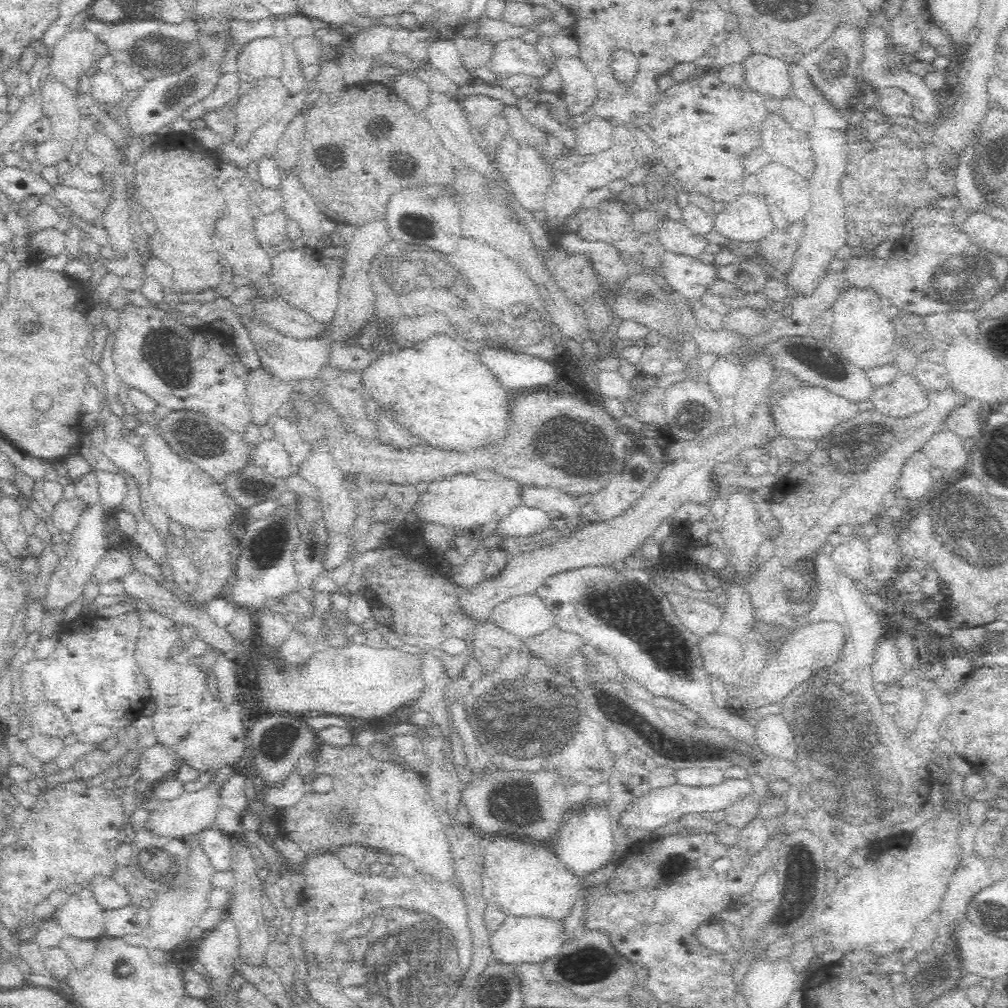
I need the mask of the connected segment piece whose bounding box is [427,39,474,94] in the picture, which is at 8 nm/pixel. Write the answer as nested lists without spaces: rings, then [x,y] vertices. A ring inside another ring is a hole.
[[[452,39],[435,40],[427,50],[431,66],[437,68],[461,91],[461,94],[471,89],[473,80],[462,68],[456,45]]]

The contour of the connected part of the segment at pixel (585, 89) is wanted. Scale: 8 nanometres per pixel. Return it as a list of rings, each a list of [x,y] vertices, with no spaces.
[[[558,58],[554,67],[562,76],[564,92],[566,92],[565,104],[568,108],[584,108],[576,114],[584,114],[588,106],[596,102],[596,88],[594,88],[594,76],[578,58]]]

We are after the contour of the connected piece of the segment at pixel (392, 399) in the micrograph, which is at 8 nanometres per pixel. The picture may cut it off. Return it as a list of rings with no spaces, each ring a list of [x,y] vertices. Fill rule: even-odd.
[[[436,334],[436,336],[430,336],[424,340],[424,344],[416,344],[414,348],[402,348],[402,350],[396,350],[396,352],[388,352],[388,354],[382,354],[380,358],[372,360],[364,370],[362,370],[362,394],[368,396],[374,404],[378,404],[380,410],[388,412],[398,424],[402,424],[406,430],[410,430],[412,434],[416,436],[422,436],[424,442],[432,444],[434,448],[440,448],[440,450],[468,450],[468,448],[474,448],[478,446],[478,442],[486,442],[486,438],[490,434],[498,434],[498,430],[502,430],[502,422],[506,422],[506,408],[504,404],[508,402],[506,398],[506,392],[504,388],[498,384],[498,380],[486,370],[486,366],[482,366],[480,358],[468,350],[462,350],[462,346],[458,346],[452,338],[448,336],[442,336],[442,334]]]

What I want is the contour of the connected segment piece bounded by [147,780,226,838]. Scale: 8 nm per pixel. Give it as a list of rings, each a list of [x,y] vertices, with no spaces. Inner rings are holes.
[[[226,780],[203,787],[194,792],[186,791],[178,799],[163,801],[149,812],[147,824],[158,834],[181,838],[197,834],[202,828],[212,828],[218,812],[220,788]]]

